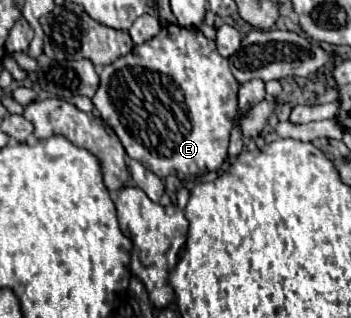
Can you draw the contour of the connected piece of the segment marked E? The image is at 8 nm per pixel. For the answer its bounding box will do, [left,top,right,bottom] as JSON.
[93,23,239,181]

